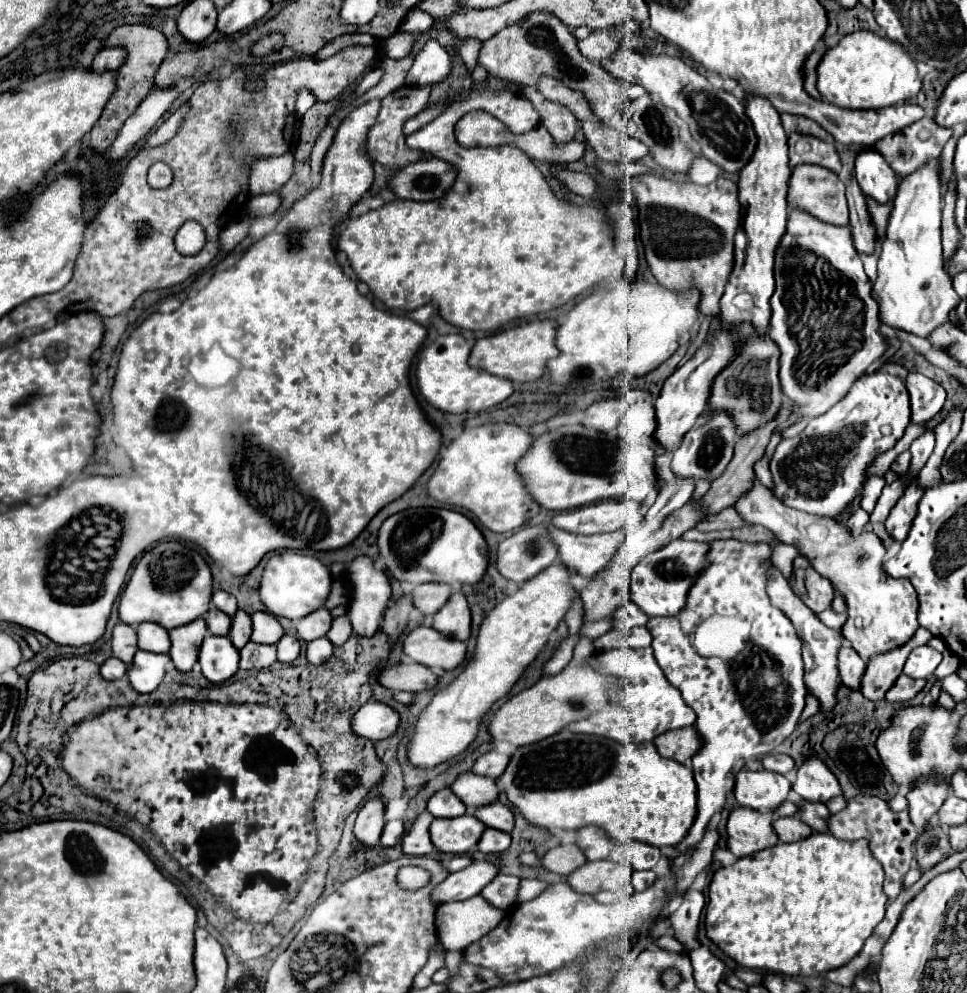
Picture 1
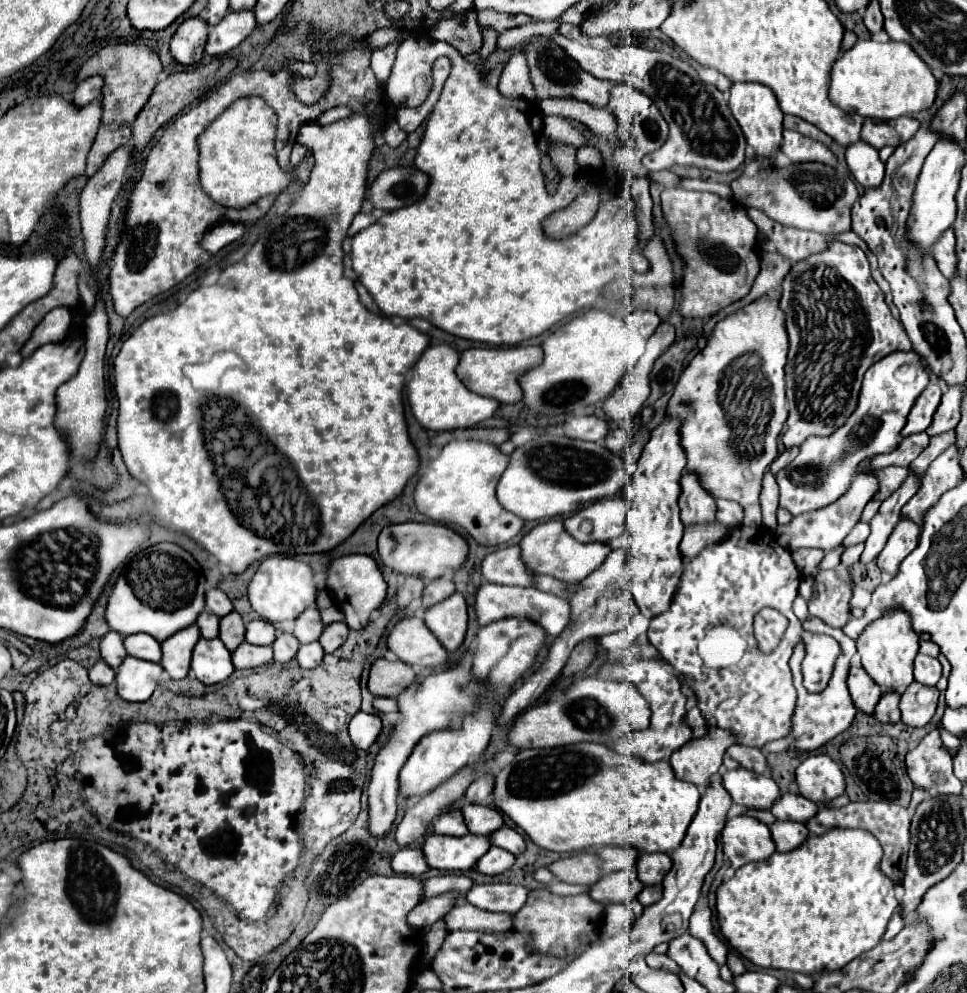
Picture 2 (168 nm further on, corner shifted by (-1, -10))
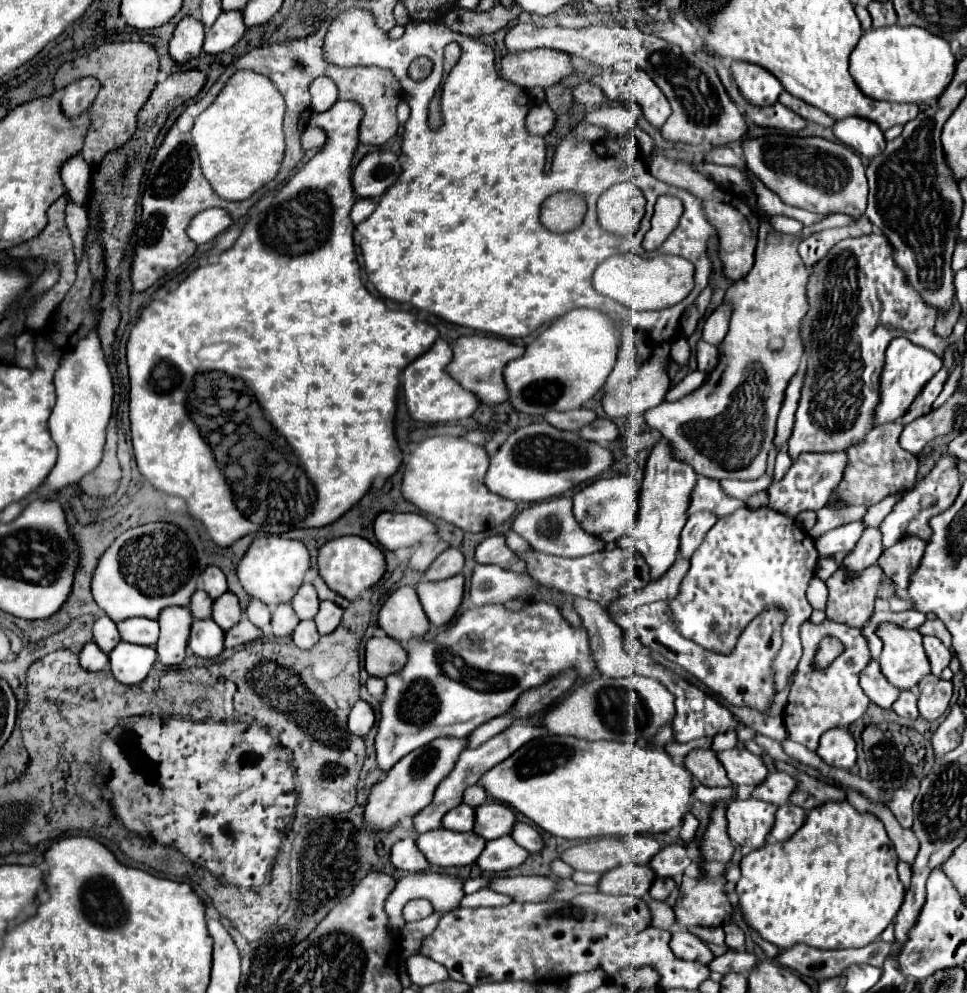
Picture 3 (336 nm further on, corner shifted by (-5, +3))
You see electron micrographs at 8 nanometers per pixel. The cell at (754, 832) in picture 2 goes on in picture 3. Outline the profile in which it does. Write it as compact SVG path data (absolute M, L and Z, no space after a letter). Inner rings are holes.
M748 798L732 800L726 808L728 836L740 846L760 848L766 844L766 838L774 826L774 812L778 806Z

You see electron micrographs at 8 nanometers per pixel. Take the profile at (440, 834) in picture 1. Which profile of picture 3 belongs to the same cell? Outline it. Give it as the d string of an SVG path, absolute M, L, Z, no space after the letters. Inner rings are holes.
M438 828L420 834L416 844L430 864L448 868L476 862L476 858L484 850L486 840L474 832L454 832Z

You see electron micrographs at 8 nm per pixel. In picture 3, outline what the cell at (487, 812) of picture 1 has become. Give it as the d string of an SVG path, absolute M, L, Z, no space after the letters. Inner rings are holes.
M516 822L510 836L516 840L516 844L520 844L522 848L526 848L528 852L538 852L542 848L540 834L532 826L528 826L524 822Z

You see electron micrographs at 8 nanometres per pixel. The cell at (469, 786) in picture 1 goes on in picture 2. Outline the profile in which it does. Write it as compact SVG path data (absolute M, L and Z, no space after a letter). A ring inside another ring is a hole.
M466 805L462 809L464 813L464 819L466 819L466 825L468 825L468 831L472 835L482 835L482 837L488 837L492 835L494 831L498 831L502 825L504 825L504 819L502 819L502 813L492 809L492 807L484 807L484 805Z

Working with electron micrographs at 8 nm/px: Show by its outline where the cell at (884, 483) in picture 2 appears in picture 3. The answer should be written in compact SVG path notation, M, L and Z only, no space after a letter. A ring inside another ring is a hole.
M884 424L866 434L866 438L854 446L850 446L848 452L848 466L844 470L844 478L834 490L834 498L844 500L846 504L862 504L862 506L874 506L884 496L900 490L900 488L912 488L916 484L916 470L918 470L918 458L906 450L900 448L898 436L902 432L902 424Z

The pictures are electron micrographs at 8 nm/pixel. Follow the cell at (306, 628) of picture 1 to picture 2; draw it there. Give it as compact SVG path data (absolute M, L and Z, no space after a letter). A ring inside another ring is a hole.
M308 607L306 611L302 611L296 619L296 627L294 627L294 635L298 637L300 643L312 643L318 639L318 635L322 633L322 621L320 621L320 613L316 607Z

